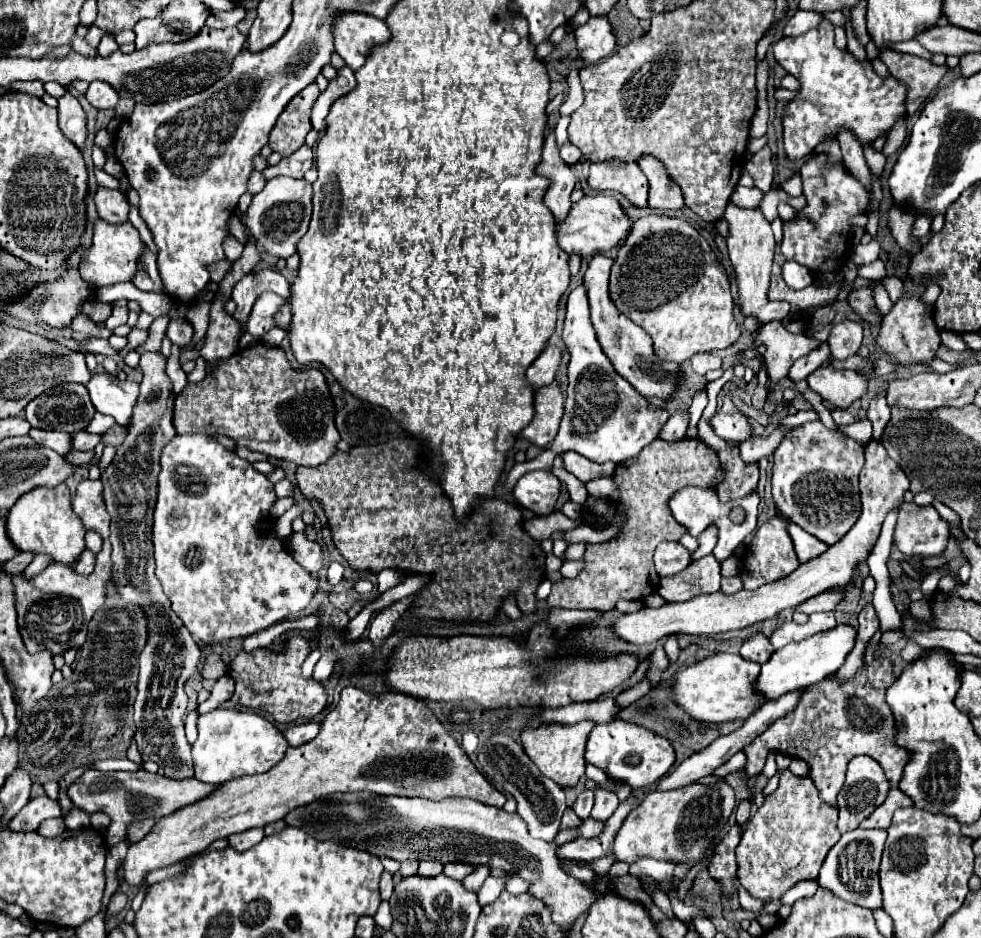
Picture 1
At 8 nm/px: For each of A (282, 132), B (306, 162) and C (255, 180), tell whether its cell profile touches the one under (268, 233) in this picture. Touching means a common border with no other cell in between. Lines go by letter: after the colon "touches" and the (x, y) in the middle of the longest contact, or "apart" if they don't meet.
A: apart
B: touches (285, 175)
C: touches (262, 189)

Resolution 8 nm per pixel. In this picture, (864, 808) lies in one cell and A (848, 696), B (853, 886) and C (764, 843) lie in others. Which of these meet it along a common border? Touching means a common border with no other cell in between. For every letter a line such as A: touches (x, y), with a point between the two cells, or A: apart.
A: touches (846, 770)
B: touches (850, 830)
C: touches (838, 819)

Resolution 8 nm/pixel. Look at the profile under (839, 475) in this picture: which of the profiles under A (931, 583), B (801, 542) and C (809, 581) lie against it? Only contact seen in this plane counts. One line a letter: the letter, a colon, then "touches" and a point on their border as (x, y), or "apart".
A: apart
B: touches (807, 532)
C: touches (859, 499)

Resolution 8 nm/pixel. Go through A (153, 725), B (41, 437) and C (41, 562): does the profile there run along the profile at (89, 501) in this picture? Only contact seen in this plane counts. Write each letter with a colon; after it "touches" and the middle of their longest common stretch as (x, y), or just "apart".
A: touches (105, 508)
B: apart
C: apart

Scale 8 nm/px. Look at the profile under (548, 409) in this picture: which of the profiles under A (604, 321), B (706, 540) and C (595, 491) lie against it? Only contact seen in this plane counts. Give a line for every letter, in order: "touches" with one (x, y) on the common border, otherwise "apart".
A: apart
B: apart
C: apart

